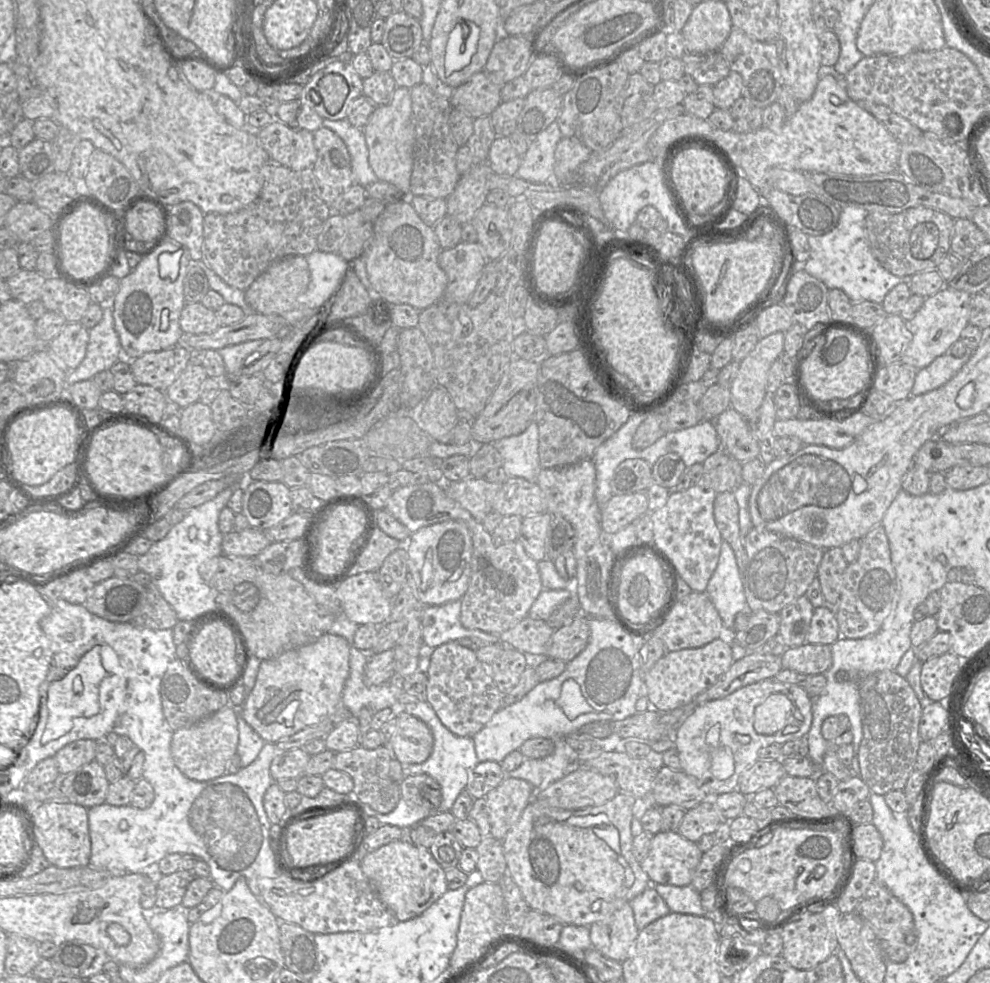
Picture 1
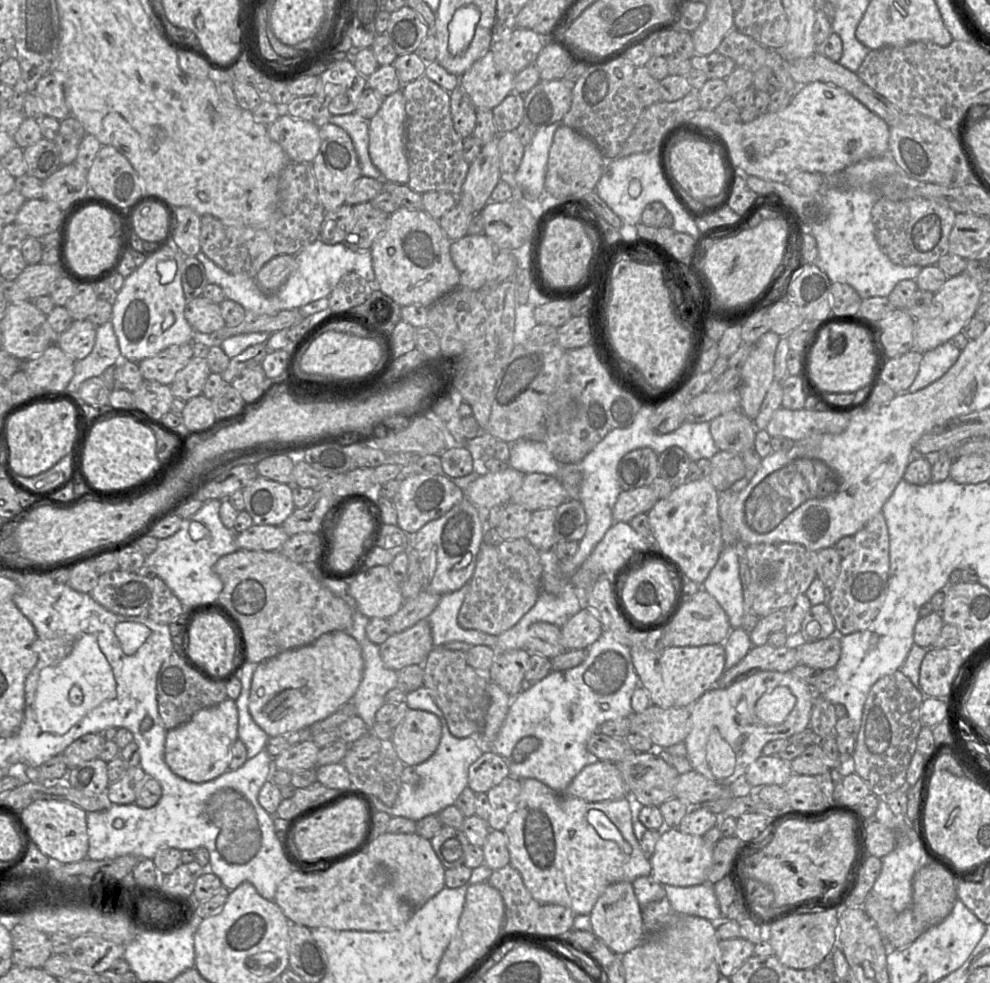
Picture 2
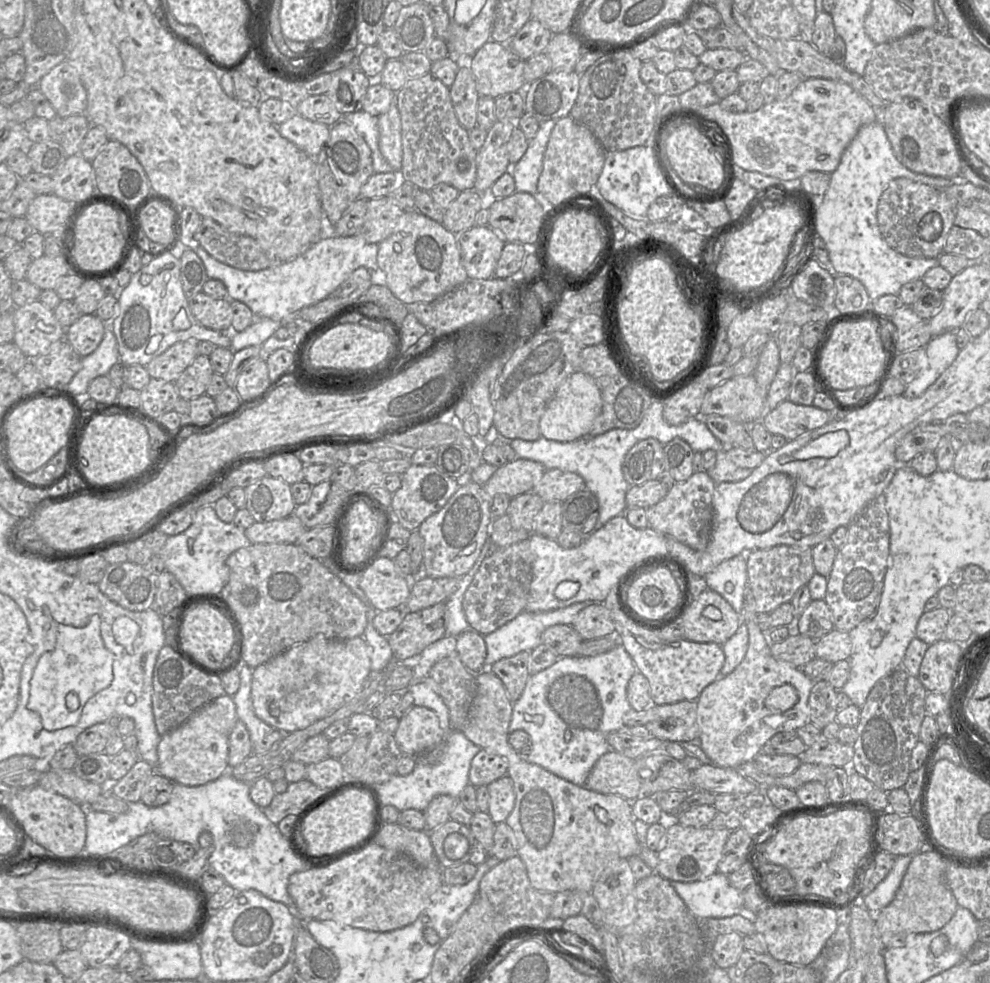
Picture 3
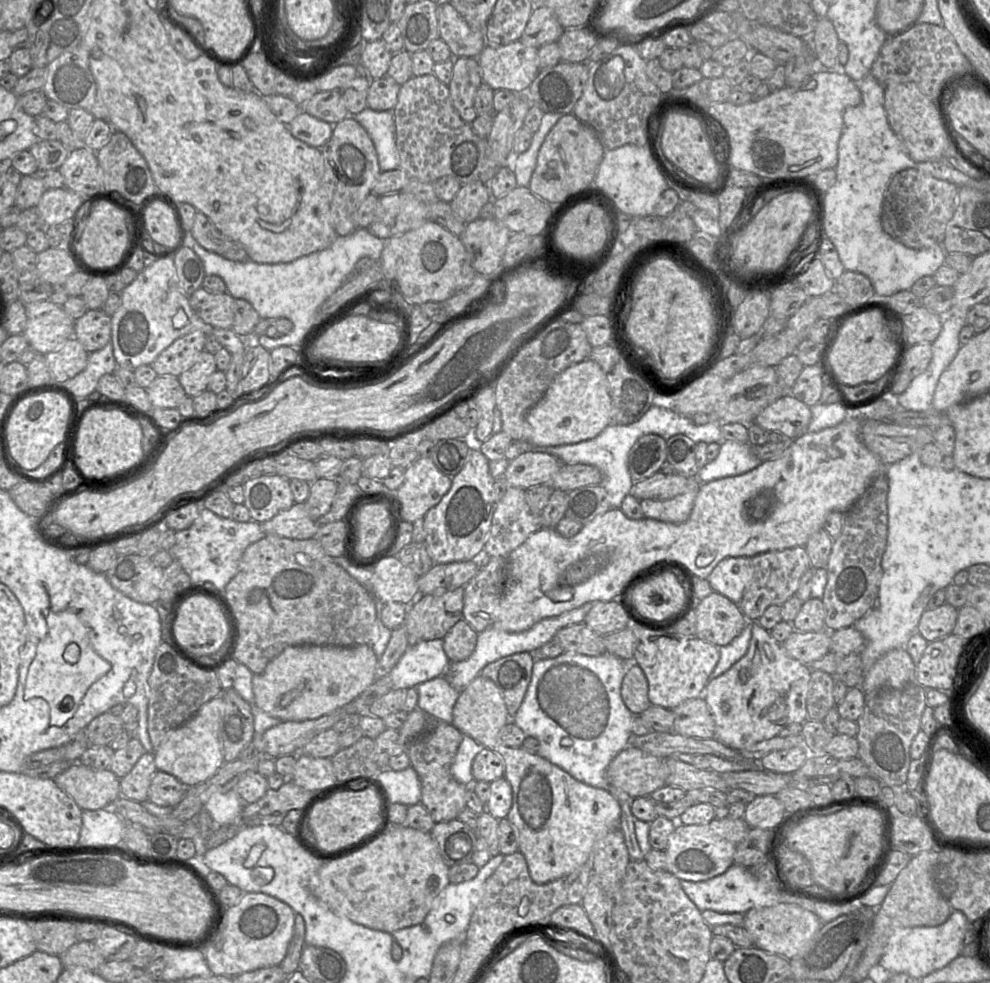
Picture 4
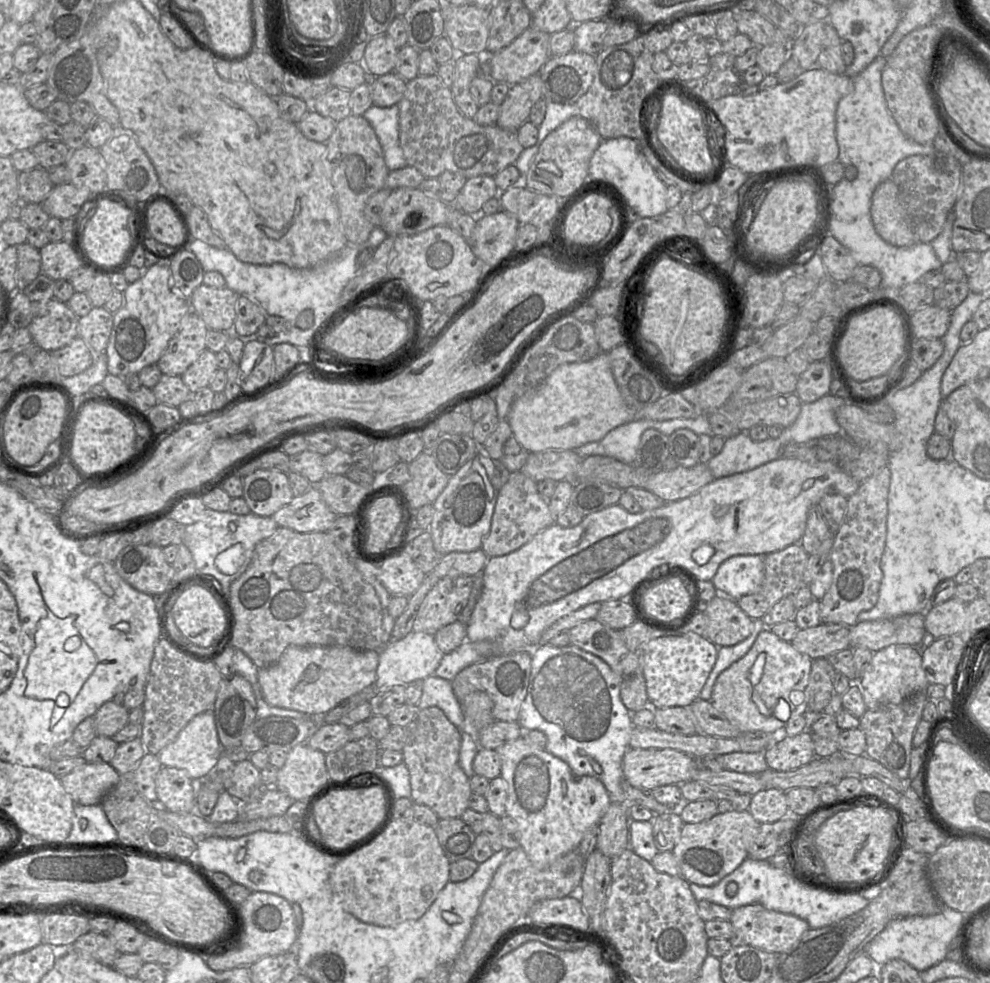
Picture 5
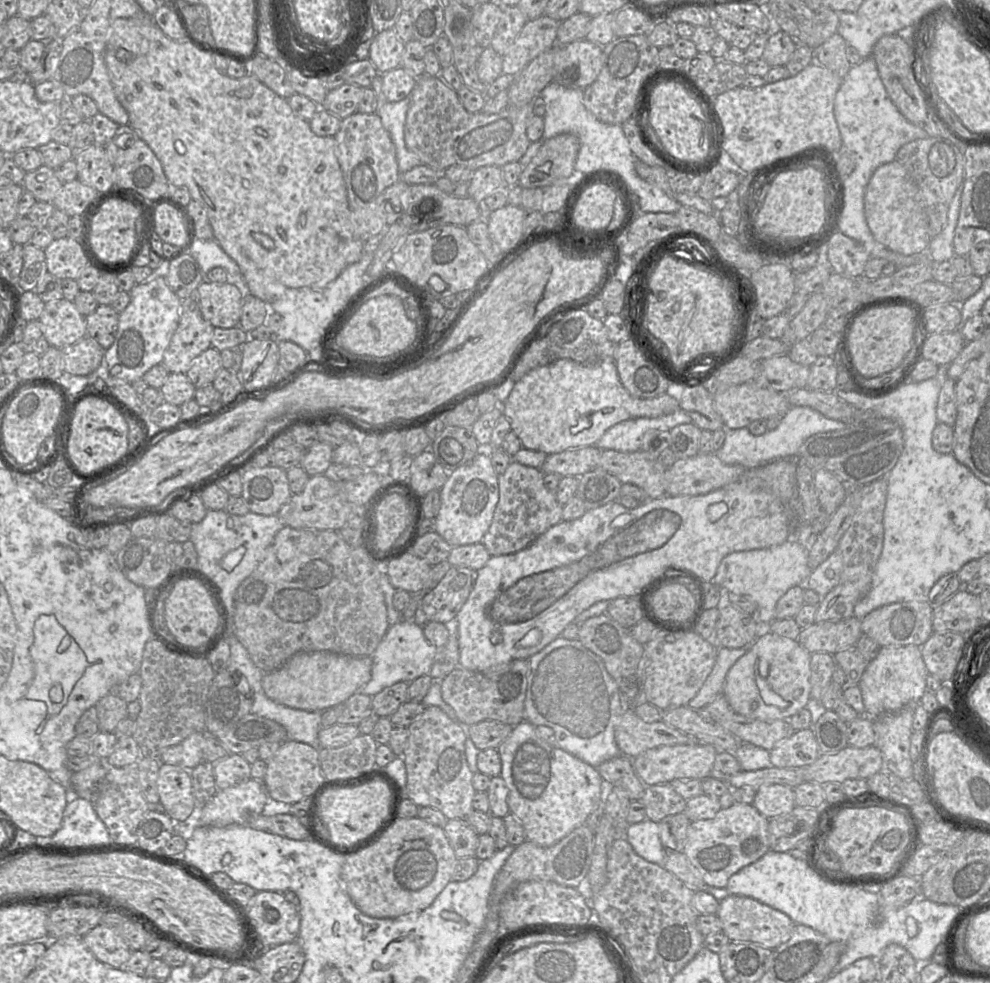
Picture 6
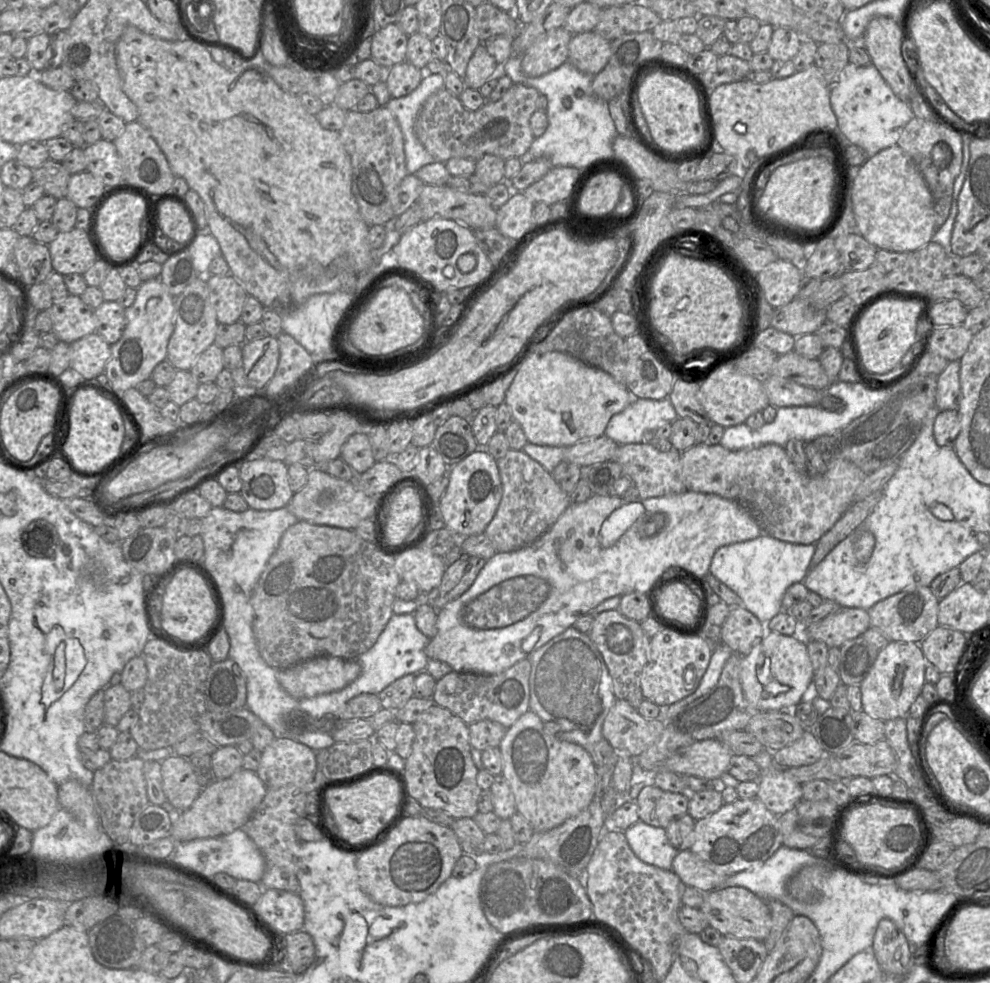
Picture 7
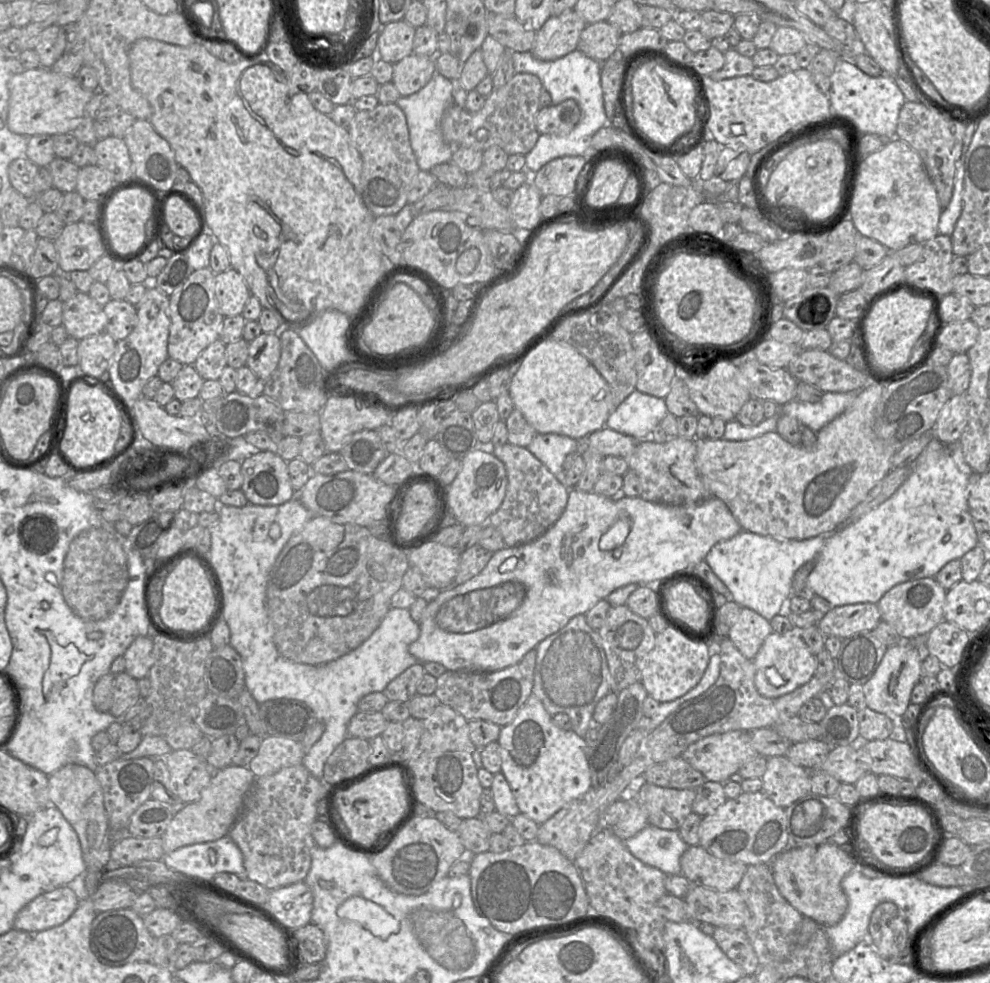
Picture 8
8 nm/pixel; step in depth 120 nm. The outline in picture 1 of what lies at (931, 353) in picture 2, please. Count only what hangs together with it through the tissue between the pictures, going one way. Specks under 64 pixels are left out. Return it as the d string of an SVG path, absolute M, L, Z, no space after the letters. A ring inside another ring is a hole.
M966 351L961 357L948 353L935 358L929 365L916 371L911 396L934 390L948 382L969 360L973 351Z

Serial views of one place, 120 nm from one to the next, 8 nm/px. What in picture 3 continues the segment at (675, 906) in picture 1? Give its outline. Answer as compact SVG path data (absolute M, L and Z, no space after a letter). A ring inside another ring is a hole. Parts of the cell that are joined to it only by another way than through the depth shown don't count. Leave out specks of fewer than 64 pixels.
M716 872L703 881L670 882L690 912L698 919L726 918L746 914L743 898L739 891L730 884L728 875Z

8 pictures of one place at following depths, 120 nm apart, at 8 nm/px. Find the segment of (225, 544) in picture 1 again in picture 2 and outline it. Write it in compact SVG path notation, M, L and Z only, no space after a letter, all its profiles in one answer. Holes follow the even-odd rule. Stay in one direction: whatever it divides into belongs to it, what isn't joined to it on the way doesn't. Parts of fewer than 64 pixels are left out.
M256 525L236 534L238 549L250 551L276 551L289 539L282 526Z

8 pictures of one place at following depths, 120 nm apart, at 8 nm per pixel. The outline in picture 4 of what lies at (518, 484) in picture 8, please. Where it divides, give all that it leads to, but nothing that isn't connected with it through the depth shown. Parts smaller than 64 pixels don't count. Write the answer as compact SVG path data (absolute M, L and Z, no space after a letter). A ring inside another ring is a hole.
M510 486L496 505L483 551L491 557L507 557L541 528L541 517L531 512L525 489Z

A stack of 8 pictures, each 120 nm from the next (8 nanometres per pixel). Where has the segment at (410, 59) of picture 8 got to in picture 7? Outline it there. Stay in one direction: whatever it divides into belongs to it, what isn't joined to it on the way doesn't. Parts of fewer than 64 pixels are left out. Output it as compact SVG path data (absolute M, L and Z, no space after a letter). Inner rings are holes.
M403 61L386 69L384 81L391 97L400 98L416 89L424 75L425 70L420 70L408 61Z

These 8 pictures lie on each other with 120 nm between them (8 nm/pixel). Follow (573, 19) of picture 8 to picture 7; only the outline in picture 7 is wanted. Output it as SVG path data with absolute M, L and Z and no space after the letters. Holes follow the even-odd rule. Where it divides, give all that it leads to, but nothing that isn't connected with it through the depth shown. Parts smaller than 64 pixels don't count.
M564 26L550 30L538 38L522 55L521 68L528 77L544 75L568 61L568 45L573 34Z

